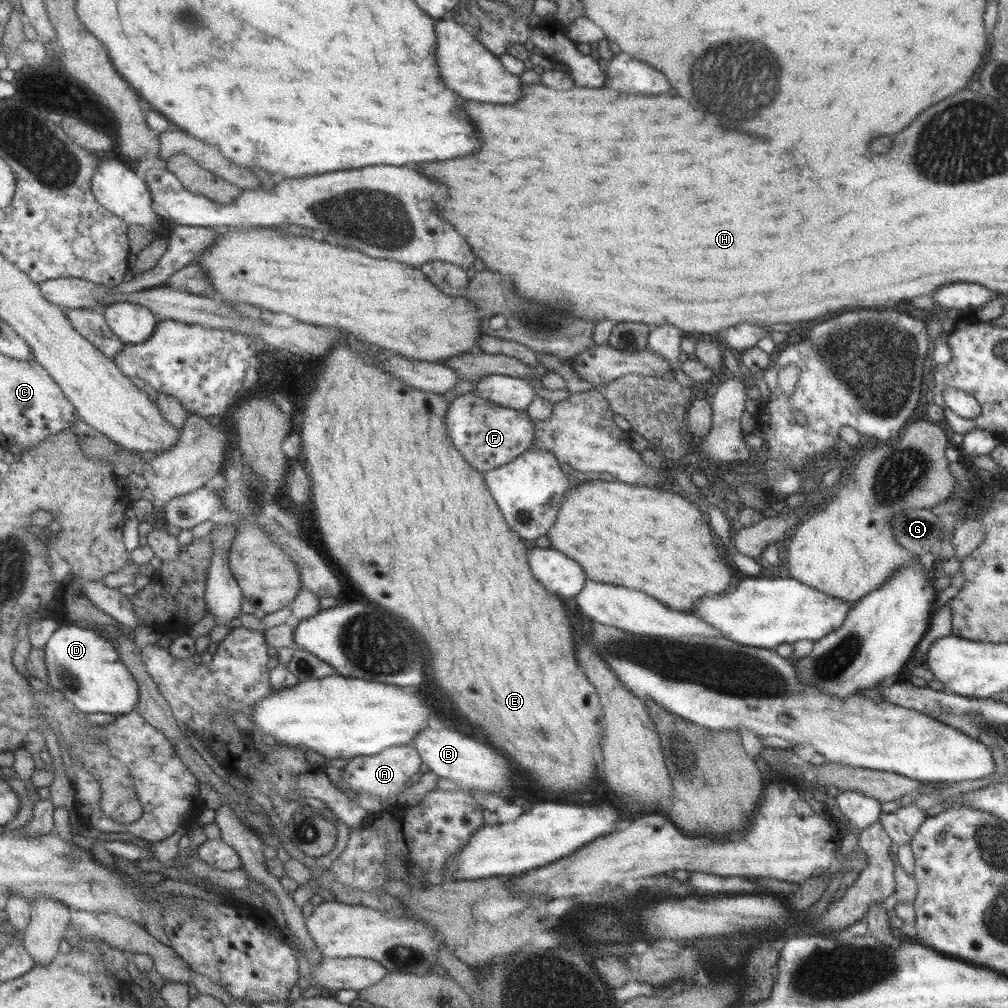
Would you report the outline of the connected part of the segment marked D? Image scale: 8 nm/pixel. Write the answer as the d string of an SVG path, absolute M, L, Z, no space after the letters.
M61 623L42 644L47 687L59 690L67 702L71 702L83 714L104 713L123 715L132 712L138 700L138 687L131 672L121 663L111 642L103 639L92 629L79 628L74 623Z

